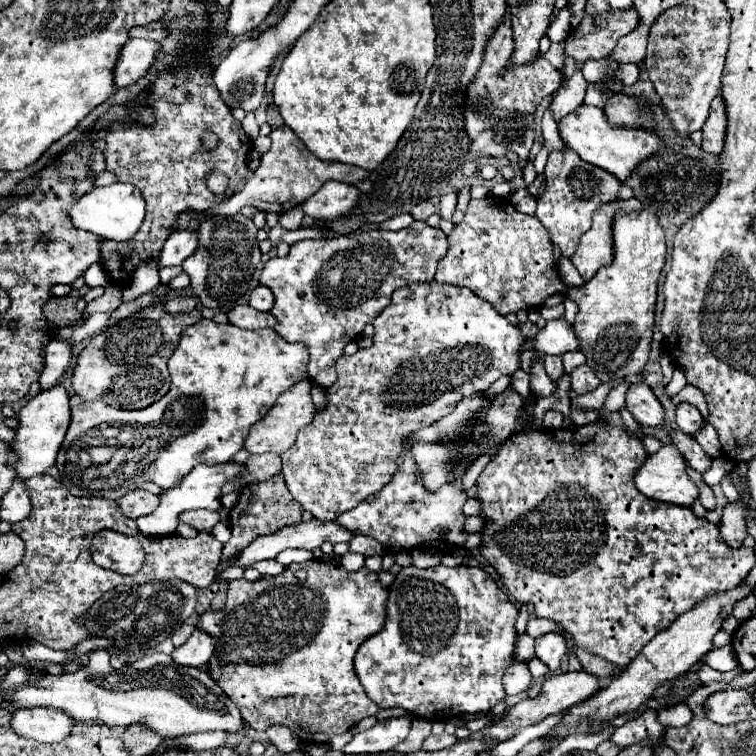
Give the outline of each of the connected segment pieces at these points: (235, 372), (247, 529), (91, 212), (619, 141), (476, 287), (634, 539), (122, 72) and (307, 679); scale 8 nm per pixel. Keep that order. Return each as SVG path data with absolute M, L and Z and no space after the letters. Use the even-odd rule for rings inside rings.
M203 319L191 327L187 327L183 333L181 333L181 339L179 339L179 345L175 349L175 353L169 357L167 361L167 367L169 367L169 373L171 373L171 389L167 395L163 395L157 403L145 407L145 409L139 409L139 411L119 411L103 401L83 401L79 395L69 395L69 405L71 405L71 423L69 423L69 429L67 429L67 435L65 435L65 441L59 449L59 455L57 455L57 463L59 463L59 481L69 489L69 493L77 495L77 497L105 497L105 499L119 499L121 495L125 495L127 491L133 491L137 489L139 485L147 483L147 481L153 481L157 483L163 491L165 489L171 489L175 485L179 485L179 481L183 481L183 477L197 465L197 463L225 463L229 461L245 443L247 435L249 435L249 429L251 425L255 425L257 421L261 421L261 417L275 405L277 397L289 389L291 385L295 385L297 381L305 379L307 377L307 349L299 343L285 343L283 337L279 337L273 329L251 329L251 331L245 331L245 329L239 329L235 325L217 325L213 319ZM171 401L179 401L183 407L185 407L185 415L183 415L183 421L173 427L171 431ZM169 429L169 441L163 443L163 433ZM87 465L99 465L101 469L99 471L93 471L95 475L87 475L91 471L87 471Z
M273 475L267 481L259 481L259 483L249 483L241 489L239 493L239 501L235 503L235 507L229 511L229 527L231 527L231 539L225 543L223 547L223 557L233 557L235 553L239 553L241 549L245 549L255 537L261 535L271 535L275 531L279 531L281 527L293 525L301 521L301 505L291 497L285 479L279 475Z
M115 183L109 187L95 187L89 193L85 193L73 207L71 207L71 221L75 227L83 231L97 233L103 239L111 241L129 241L139 227L143 225L145 219L145 201L143 195L135 185L129 183Z
M581 105L579 109L575 109L575 113L569 113L559 123L559 133L567 143L567 147L573 149L583 161L599 165L605 171L611 171L621 181L627 181L627 177L635 171L639 163L653 157L657 151L665 147L663 141L653 131L615 125L609 121L603 109L591 105Z
M485 197L485 199L471 199L461 223L455 225L453 233L447 237L449 249L447 255L439 261L435 281L449 283L471 289L475 295L491 303L499 313L509 315L521 309L531 309L541 305L547 297L555 293L565 293L567 287L559 277L557 263L553 259L553 245L547 237L545 227L539 223L537 217L519 213L507 199L503 197Z
M589 423L581 427L569 427L567 431L529 431L529 433L517 433L505 445L501 447L499 455L485 467L485 471L477 479L479 495L477 499L483 503L481 515L485 517L483 527L483 543L481 543L481 555L495 567L495 571L501 577L501 583L505 585L507 593L515 601L529 601L535 607L537 617L545 617L555 621L563 633L571 635L577 647L583 647L591 655L597 655L619 669L627 667L631 659L641 651L645 643L649 643L659 631L667 629L679 615L699 605L703 599L707 599L709 593L723 593L729 589L735 589L751 571L755 563L753 549L729 547L719 533L719 525L707 521L705 517L697 517L691 507L685 505L659 505L659 501L651 501L643 497L633 483L633 473L641 467L647 453L641 445L641 439L623 427L611 427L607 423Z
M129 39L127 45L123 45L123 51L119 53L119 61L115 65L113 81L117 87L133 85L139 77L147 73L147 69L153 65L155 55L159 51L159 43L147 41L147 39Z
M311 559L307 563L301 563L301 565L289 565L281 575L265 575L257 581L245 581L245 579L239 579L239 581L231 581L227 585L227 603L223 609L213 609L213 607L207 607L205 613L201 613L195 621L195 625L199 629L203 629L207 635L213 637L215 641L215 653L209 661L209 675L217 681L217 685L225 691L225 695L239 707L239 711L245 715L245 723L251 725L253 729L267 729L269 725L275 725L275 723L283 723L283 725L289 725L296 730L295 734L302 740L306 741L306 737L309 735L341 735L345 731L349 731L353 725L357 725L361 719L365 717L371 717L371 715L377 715L379 707L365 695L363 691L363 685L359 683L357 675L355 675L355 669L353 669L353 655L355 651L359 649L359 645L375 635L377 631L383 629L383 623L385 623L385 603L387 603L387 589L381 587L379 579L377 579L377 573L369 571L367 567L363 567L361 571L357 573L347 573L339 563L327 563L327 561L317 561L317 559ZM297 571L305 571L305 577L297 577Z

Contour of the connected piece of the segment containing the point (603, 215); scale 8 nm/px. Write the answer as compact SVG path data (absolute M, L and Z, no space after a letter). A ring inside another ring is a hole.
M607 203L595 211L593 227L587 233L583 233L579 247L571 257L583 281L591 280L601 267L607 267L613 261L615 249L613 249L611 225L617 215L617 207L619 207L617 203Z

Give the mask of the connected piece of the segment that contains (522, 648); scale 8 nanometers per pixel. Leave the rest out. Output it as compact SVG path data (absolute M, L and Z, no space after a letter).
M527 633L517 637L515 655L517 655L517 661L523 661L523 663L527 663L529 659L535 657L535 653L533 653L533 639L531 639Z

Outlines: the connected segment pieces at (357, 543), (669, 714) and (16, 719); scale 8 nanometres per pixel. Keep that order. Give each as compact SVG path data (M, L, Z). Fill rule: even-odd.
M357 535L357 537L353 537L353 539L349 541L349 547L351 547L351 551L361 553L361 555L365 555L365 557L369 557L369 555L383 555L383 553L385 553L383 545L379 545L379 541L375 541L375 539L367 537L367 535Z
M675 703L675 705L669 705L661 711L657 711L657 717L663 727L683 727L691 721L693 715L685 703Z
M33 707L33 709L17 709L11 717L11 729L25 737L33 739L37 743L57 743L63 741L75 721L63 713L61 709L53 707Z

